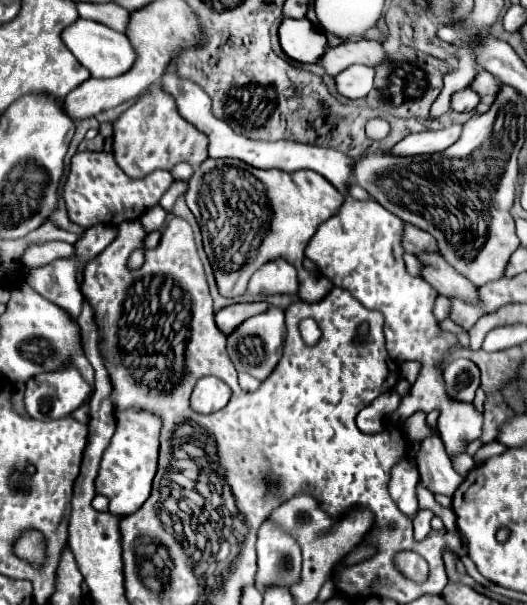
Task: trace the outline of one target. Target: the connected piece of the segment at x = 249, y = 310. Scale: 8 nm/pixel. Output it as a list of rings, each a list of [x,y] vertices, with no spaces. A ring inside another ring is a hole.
[[[265,301],[229,305],[229,307],[223,307],[221,311],[215,313],[215,323],[221,329],[221,333],[231,335],[237,329],[237,325],[241,325],[241,321],[245,321],[245,319],[257,315],[257,313],[263,313],[265,309],[269,309],[269,305]]]

